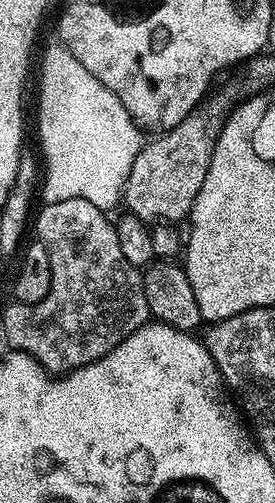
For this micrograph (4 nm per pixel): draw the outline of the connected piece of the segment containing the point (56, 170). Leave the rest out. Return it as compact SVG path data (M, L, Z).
M63 45L49 47L41 59L41 120L37 127L41 130L41 147L45 150L43 159L43 183L45 179L45 199L48 202L67 201L79 197L91 201L91 205L109 209L113 201L120 200L135 157L143 146L142 128L123 109L119 97L103 85Z

